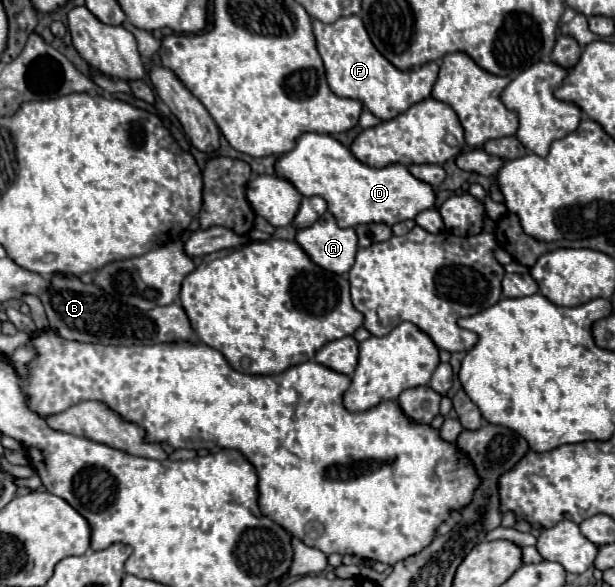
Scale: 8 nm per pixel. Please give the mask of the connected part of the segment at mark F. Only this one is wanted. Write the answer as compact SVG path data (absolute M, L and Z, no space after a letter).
M345 16L333 24L313 20L313 34L317 38L317 50L325 64L329 88L337 96L359 100L379 120L391 120L397 114L405 112L411 104L417 104L431 96L439 66L435 62L429 62L409 72L397 70L387 58L377 52L359 16Z

